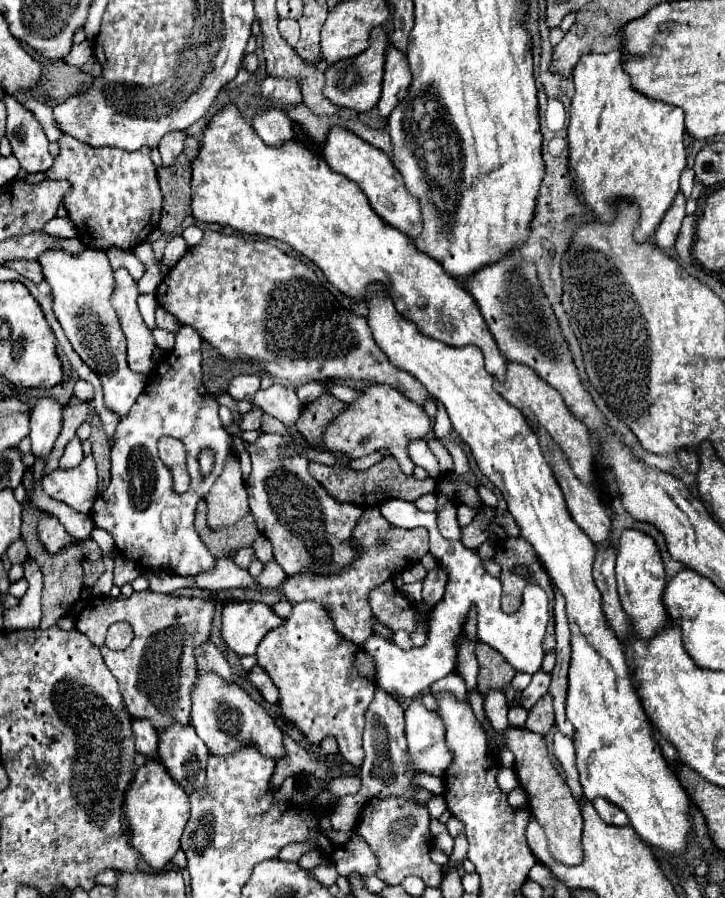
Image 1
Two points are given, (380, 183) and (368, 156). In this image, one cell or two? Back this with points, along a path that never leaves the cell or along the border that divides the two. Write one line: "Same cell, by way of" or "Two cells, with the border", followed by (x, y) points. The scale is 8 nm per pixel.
Same cell, by way of (375, 170)

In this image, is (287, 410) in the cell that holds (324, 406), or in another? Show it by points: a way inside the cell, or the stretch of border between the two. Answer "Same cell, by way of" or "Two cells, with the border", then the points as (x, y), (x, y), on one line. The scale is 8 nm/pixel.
Two cells, with the border (303, 405), (296, 426), (306, 437), (306, 440), (317, 447)

